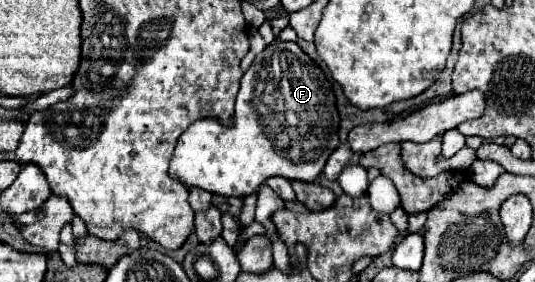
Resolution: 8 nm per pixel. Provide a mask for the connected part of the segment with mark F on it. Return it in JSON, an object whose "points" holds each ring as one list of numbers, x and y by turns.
{"points":[[275,39,267,45,241,77,241,89,237,93,233,125,227,127,219,119,199,119,183,131,179,137,175,155,171,159,171,177,177,177,189,187,201,187,209,193,247,197,259,189,269,177,285,177,297,181,315,181,329,159,339,147,339,111,335,93,321,71,321,67,295,43]]}

